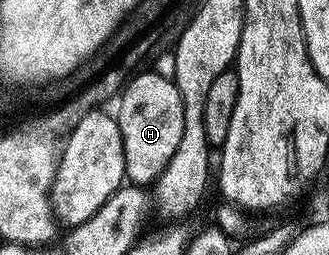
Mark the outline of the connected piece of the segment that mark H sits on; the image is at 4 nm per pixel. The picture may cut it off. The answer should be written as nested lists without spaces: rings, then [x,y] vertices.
[[[156,72],[136,73],[119,94],[115,117],[123,140],[125,176],[132,185],[142,188],[156,183],[157,177],[171,164],[171,156],[183,140],[183,96],[173,79]]]

